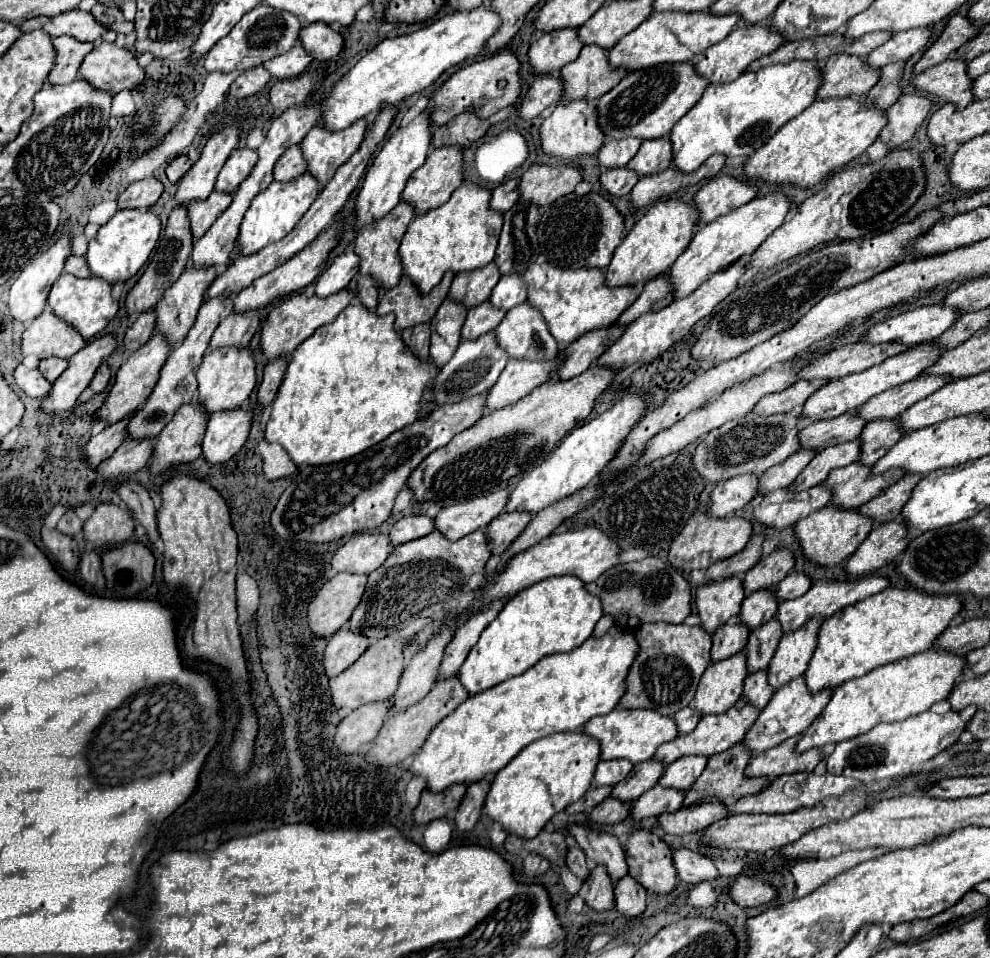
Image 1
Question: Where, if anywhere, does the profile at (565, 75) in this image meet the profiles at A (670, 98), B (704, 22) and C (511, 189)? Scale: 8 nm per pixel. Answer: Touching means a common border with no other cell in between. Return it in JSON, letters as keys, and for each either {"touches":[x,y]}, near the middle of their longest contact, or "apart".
{"A":{"touches":[610,90]},"B":{"touches":[611,66]},"C":"apart"}

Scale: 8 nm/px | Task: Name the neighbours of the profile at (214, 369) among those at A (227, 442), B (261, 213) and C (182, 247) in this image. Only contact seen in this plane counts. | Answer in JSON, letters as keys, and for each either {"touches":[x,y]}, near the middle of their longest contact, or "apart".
{"A":{"touches":[227,410]},"B":"apart","C":"apart"}

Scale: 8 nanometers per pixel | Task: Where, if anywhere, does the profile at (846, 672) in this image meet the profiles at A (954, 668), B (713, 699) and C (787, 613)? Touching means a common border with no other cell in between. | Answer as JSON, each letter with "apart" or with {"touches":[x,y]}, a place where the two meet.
{"A":{"touches":[880,666]},"B":"apart","C":{"touches":[855,603]}}

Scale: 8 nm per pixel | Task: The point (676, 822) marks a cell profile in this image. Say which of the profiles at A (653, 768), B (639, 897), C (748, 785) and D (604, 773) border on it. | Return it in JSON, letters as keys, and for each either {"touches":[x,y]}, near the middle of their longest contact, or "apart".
{"A":"apart","B":"apart","C":{"touches":[705,799]},"D":"apart"}

